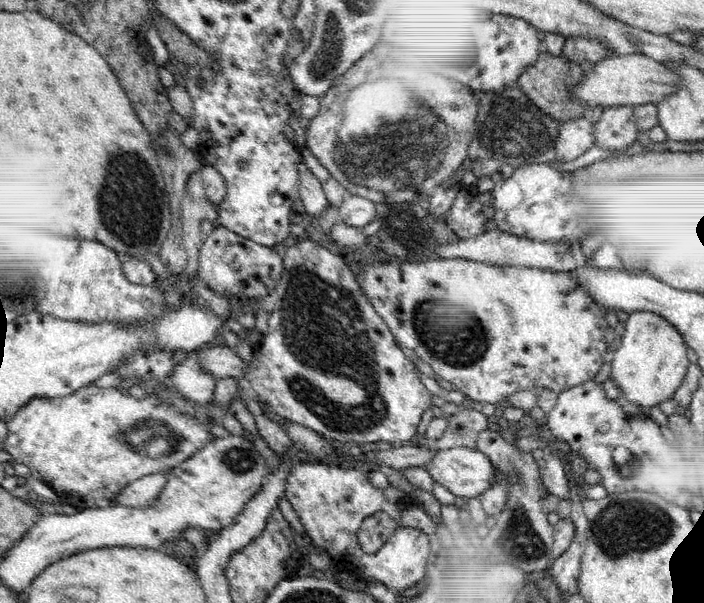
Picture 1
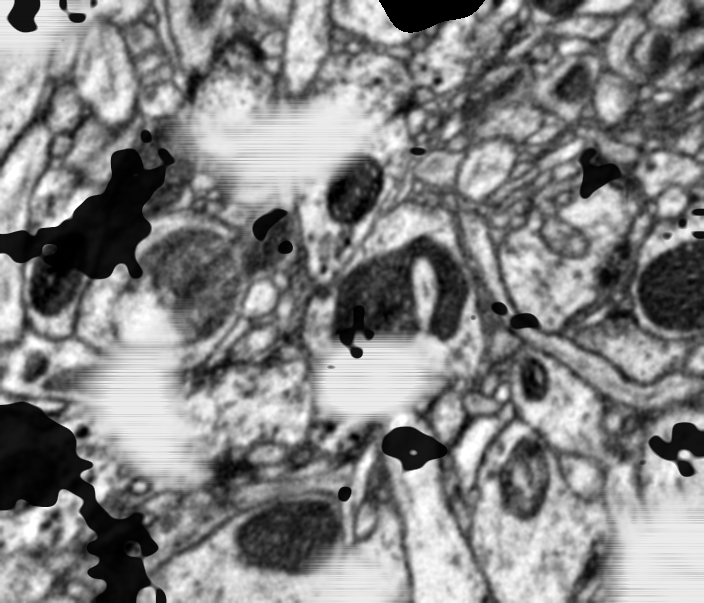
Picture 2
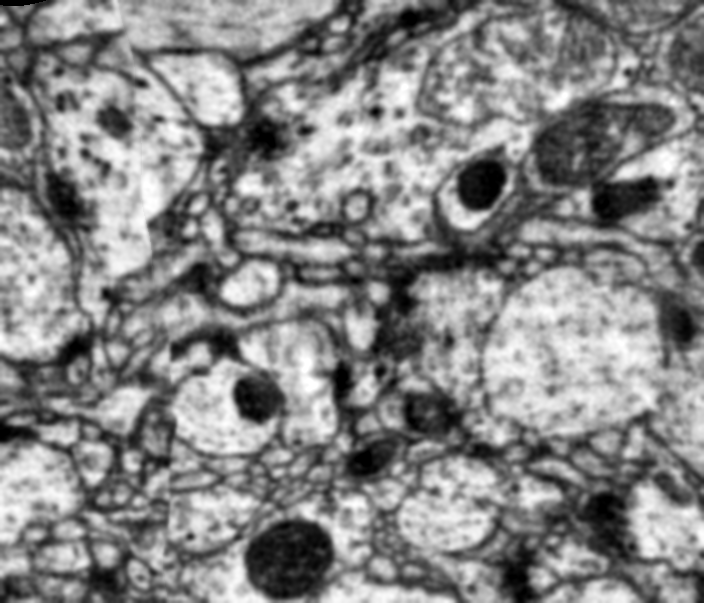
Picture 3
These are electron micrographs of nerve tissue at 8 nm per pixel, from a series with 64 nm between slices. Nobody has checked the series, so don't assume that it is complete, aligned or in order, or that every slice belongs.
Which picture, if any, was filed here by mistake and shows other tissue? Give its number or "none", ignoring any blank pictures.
3

